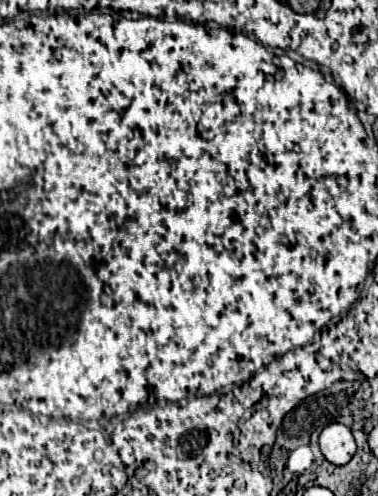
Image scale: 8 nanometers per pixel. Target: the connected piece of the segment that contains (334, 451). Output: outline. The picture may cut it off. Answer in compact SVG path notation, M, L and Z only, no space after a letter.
M330 423L322 429L318 439L322 455L332 465L346 465L356 453L356 443L350 429L342 423Z

